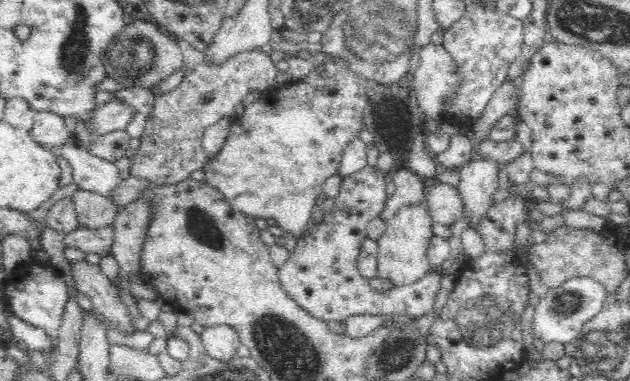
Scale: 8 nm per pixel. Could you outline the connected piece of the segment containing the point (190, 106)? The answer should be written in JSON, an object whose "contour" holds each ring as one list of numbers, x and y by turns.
{"contour":[[259,49,237,54,221,67,202,63,193,68,175,90,153,102,140,138,141,146,131,158,130,174,149,183,172,185,191,178,195,170,202,170,210,158,202,142,207,126,232,117,234,107,251,92,257,90,264,94,276,88,276,63]]}

